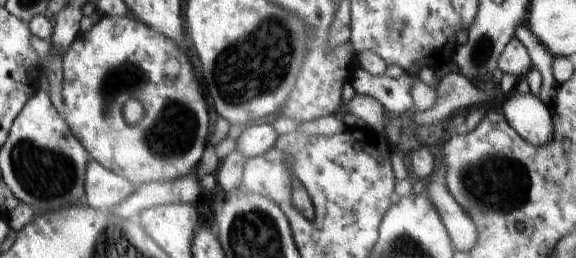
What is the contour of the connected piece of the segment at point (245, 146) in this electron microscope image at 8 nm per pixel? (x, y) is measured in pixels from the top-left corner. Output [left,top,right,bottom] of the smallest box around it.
[232,124,279,158]

